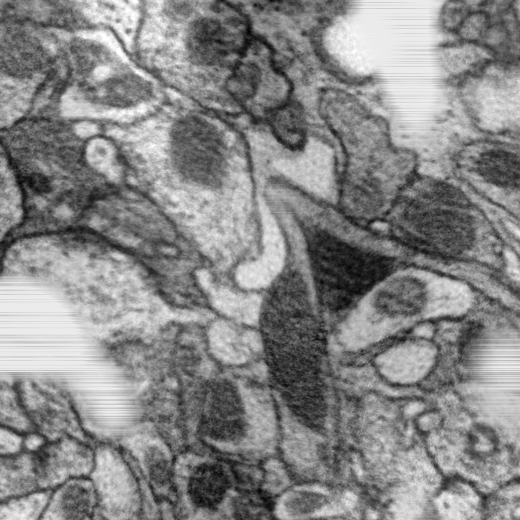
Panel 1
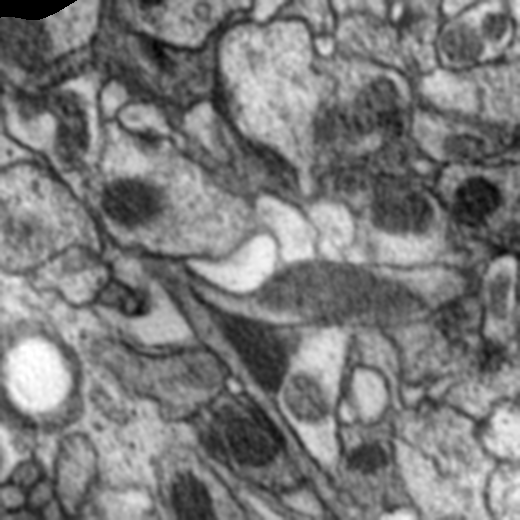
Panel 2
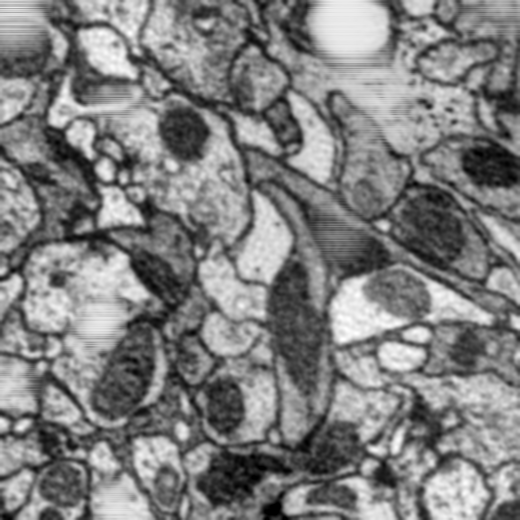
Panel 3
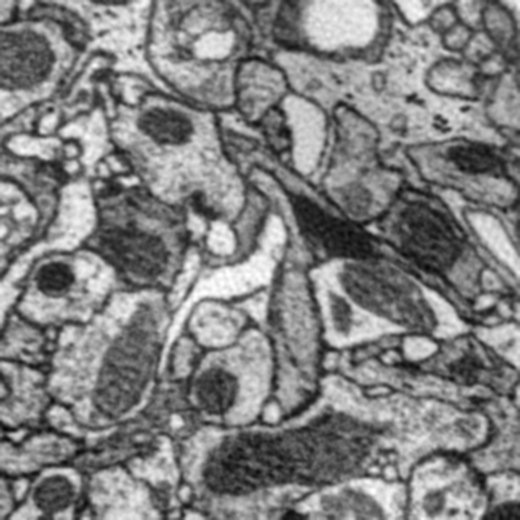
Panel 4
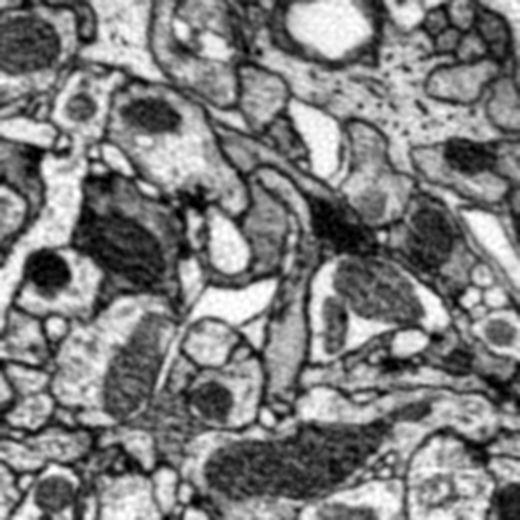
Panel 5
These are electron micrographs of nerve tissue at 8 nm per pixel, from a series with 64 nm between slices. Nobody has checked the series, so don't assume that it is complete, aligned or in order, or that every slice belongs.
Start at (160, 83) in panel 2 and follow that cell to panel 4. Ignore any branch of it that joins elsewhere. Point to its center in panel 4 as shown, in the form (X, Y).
(35, 177)

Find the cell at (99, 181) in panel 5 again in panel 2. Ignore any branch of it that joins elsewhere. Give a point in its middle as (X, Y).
(256, 170)

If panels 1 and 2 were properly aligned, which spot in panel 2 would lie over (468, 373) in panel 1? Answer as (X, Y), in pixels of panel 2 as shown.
(390, 453)

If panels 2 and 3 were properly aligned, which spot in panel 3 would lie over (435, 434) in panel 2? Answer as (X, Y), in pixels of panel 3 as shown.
(451, 418)

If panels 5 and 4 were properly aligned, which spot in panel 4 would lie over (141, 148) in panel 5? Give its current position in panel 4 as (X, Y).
(147, 155)

